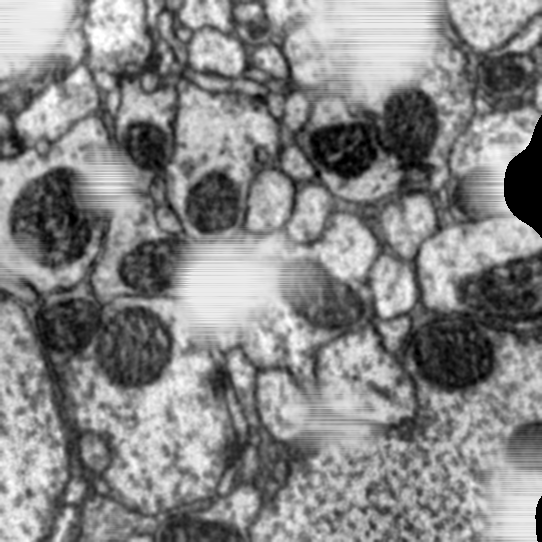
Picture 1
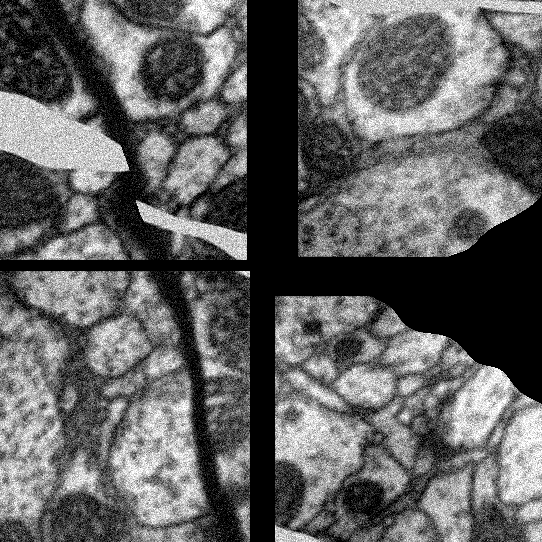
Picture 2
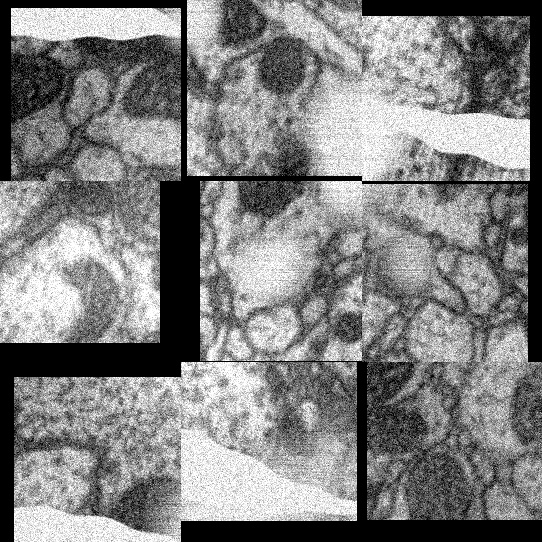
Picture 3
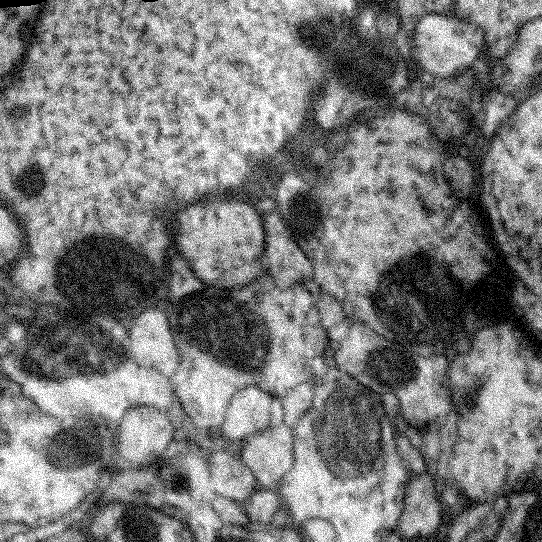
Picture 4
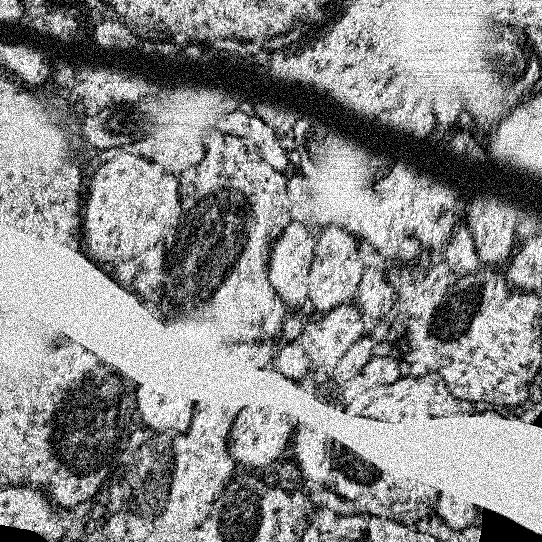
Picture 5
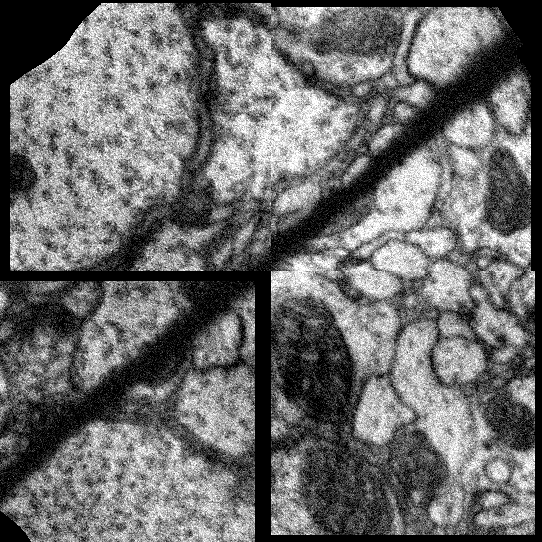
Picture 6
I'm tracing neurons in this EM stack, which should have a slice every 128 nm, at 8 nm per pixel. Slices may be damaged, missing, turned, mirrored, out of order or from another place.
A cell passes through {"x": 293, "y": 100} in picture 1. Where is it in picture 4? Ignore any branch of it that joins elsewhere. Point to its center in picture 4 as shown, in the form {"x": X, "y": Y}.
{"x": 265, "y": 503}

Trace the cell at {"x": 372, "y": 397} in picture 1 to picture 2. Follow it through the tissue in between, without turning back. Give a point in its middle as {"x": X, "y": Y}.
{"x": 78, "y": 285}

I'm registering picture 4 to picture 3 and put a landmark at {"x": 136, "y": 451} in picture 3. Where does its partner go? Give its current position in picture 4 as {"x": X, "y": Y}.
{"x": 125, "y": 205}

